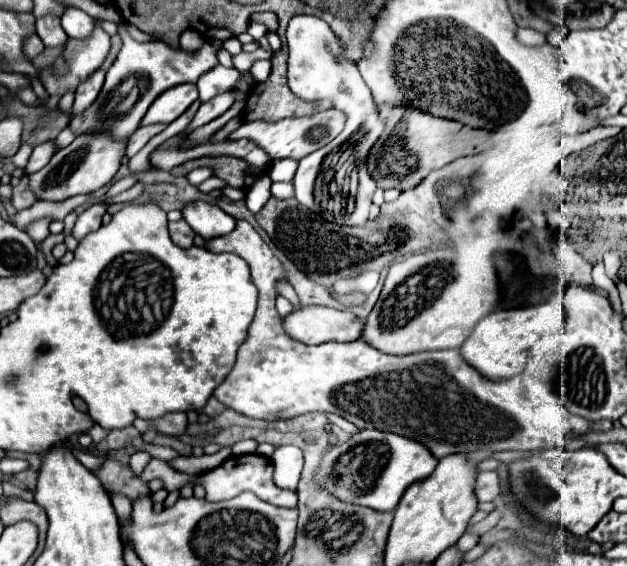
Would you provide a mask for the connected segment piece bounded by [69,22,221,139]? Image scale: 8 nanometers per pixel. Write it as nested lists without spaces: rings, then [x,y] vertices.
[[[124,22],[117,25],[123,44],[115,63],[107,71],[107,79],[97,101],[83,115],[73,115],[69,111],[69,119],[71,119],[69,127],[75,131],[75,135],[107,131],[107,133],[115,133],[115,137],[125,139],[131,133],[135,133],[143,115],[163,91],[183,83],[197,83],[197,79],[203,73],[207,73],[219,63],[217,61],[217,51],[221,49],[219,41],[205,41],[197,51],[189,53],[185,49],[171,49],[171,45],[163,41],[137,43],[127,33]]]

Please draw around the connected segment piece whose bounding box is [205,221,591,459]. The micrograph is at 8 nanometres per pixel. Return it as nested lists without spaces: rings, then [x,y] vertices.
[[[237,221],[237,227],[223,237],[215,237],[205,243],[209,251],[215,253],[235,253],[245,259],[251,267],[253,283],[259,289],[259,305],[255,319],[249,327],[247,341],[239,347],[237,363],[225,381],[215,389],[215,397],[225,403],[227,407],[235,409],[241,415],[253,419],[291,419],[311,411],[335,413],[357,425],[359,429],[379,429],[399,433],[411,439],[421,441],[429,447],[429,451],[441,459],[451,453],[471,453],[479,449],[489,451],[533,451],[533,449],[551,449],[551,447],[565,447],[565,437],[583,435],[589,431],[587,421],[583,417],[567,413],[563,405],[559,405],[559,397],[551,385],[543,383],[543,393],[539,397],[525,395],[523,377],[511,377],[505,381],[491,381],[483,377],[477,369],[465,363],[459,349],[445,349],[445,351],[423,351],[411,355],[387,355],[379,349],[373,349],[363,339],[353,343],[323,343],[323,345],[305,345],[299,343],[287,333],[283,333],[281,315],[275,309],[277,287],[275,283],[285,279],[283,263],[273,255],[261,235],[247,223]]]

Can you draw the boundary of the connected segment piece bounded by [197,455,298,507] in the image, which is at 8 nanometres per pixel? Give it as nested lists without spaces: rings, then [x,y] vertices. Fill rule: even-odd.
[[[231,455],[219,467],[203,473],[197,479],[197,483],[205,487],[207,501],[223,501],[223,499],[231,499],[231,497],[235,497],[243,491],[251,491],[257,497],[261,497],[263,501],[279,505],[279,507],[297,507],[298,503],[298,496],[295,491],[283,491],[283,489],[275,487],[275,483],[273,483],[273,463],[267,457],[261,457],[261,455]]]

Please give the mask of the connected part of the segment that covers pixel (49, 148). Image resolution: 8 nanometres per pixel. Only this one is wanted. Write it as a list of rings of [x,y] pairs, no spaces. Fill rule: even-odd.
[[[51,141],[37,145],[37,147],[33,149],[33,153],[31,153],[31,159],[29,159],[29,163],[27,163],[25,171],[31,175],[31,173],[35,173],[35,171],[43,169],[43,167],[49,163],[49,159],[53,157],[53,153],[55,153],[55,147],[53,147],[53,143],[51,143]]]

